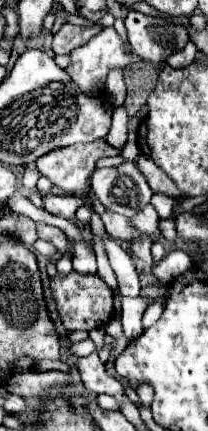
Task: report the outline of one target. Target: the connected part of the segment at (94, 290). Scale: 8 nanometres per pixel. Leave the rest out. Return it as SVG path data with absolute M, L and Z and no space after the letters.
M57 274L57 278L51 280L51 290L53 298L57 300L57 310L59 318L63 320L65 328L69 332L73 330L93 330L109 322L113 314L113 292L111 288L99 278L99 276L89 276L89 274Z

